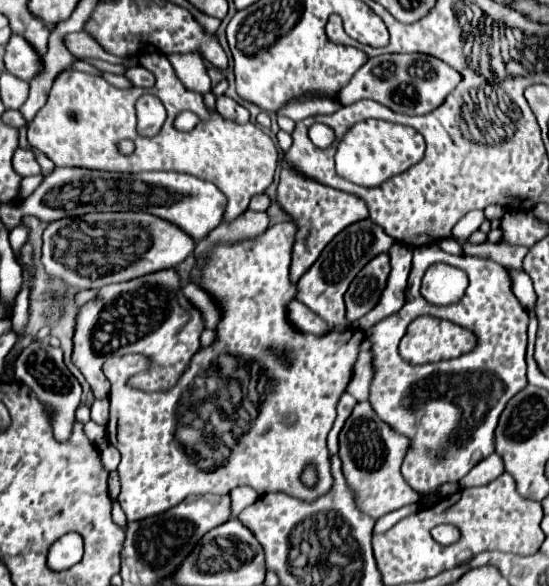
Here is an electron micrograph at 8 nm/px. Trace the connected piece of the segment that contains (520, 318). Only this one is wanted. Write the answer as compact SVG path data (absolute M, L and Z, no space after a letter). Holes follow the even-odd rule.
M436 243L424 245L422 249L416 247L412 253L414 253L414 259L412 259L412 271L408 277L404 307L398 313L390 315L388 319L378 321L366 333L366 337L374 343L372 351L374 351L374 367L376 367L374 387L370 391L370 403L382 421L386 421L394 431L404 433L412 439L412 449L408 451L408 455L402 463L402 475L404 475L406 483L414 491L418 491L420 495L436 497L444 483L460 481L464 475L468 475L468 471L476 463L480 463L484 457L488 457L494 451L494 429L498 425L498 415L504 411L510 397L514 397L518 391L522 391L528 383L526 381L526 361L524 361L528 313L520 305L516 295L510 291L510 275L502 265L488 261L488 259L480 259L480 257L448 255L442 249L438 249ZM436 261L456 263L456 267L466 269L470 285L466 289L466 295L454 305L436 307L420 295L420 281L422 281L428 265L436 263ZM421 315L432 315L432 317L452 321L460 327L466 327L468 331L474 333L476 347L466 355L460 355L460 357L448 359L448 361L438 361L438 363L412 365L412 363L404 361L398 353L398 341L406 333L406 327L410 325L410 321Z

